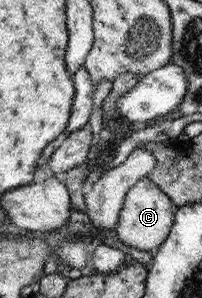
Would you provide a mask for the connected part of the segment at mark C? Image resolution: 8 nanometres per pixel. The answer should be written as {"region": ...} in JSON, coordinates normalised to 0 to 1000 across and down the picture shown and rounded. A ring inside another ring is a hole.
{"region":[[[708,594],[629,641],[584,742],[569,758],[574,779],[589,805],[604,805],[629,826],[733,842],[772,826],[797,826],[842,792],[861,755],[847,664],[792,634],[792,624],[777,624],[777,614]]]}

